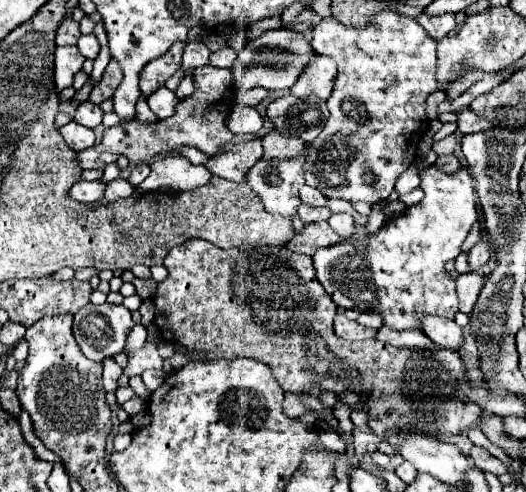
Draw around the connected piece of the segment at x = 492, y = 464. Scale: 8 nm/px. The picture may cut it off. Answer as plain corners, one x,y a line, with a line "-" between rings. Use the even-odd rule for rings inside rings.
474,446
470,450
470,458
472,458
474,466
484,470
484,472
492,472
496,476
502,476
502,474
508,472
508,468
496,456
492,456
486,448
482,448
482,446

